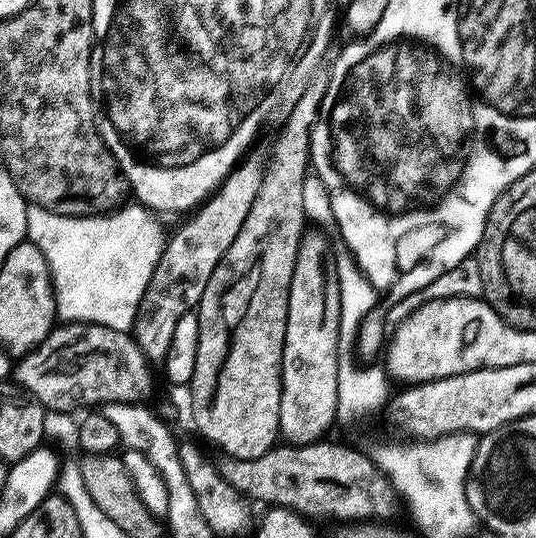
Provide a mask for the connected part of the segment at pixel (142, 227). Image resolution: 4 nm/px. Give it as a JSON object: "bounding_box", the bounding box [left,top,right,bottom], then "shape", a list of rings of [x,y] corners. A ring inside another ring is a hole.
{"bounding_box":[26,205,161,333],"shape":[[[142,205],[127,206],[94,215],[59,215],[63,213],[49,207],[28,206],[26,238],[41,249],[51,271],[55,310],[60,320],[69,319],[76,324],[96,323],[120,333],[132,330],[139,302],[161,254],[161,239],[159,243],[159,227],[150,219],[152,216],[148,208]]]}

